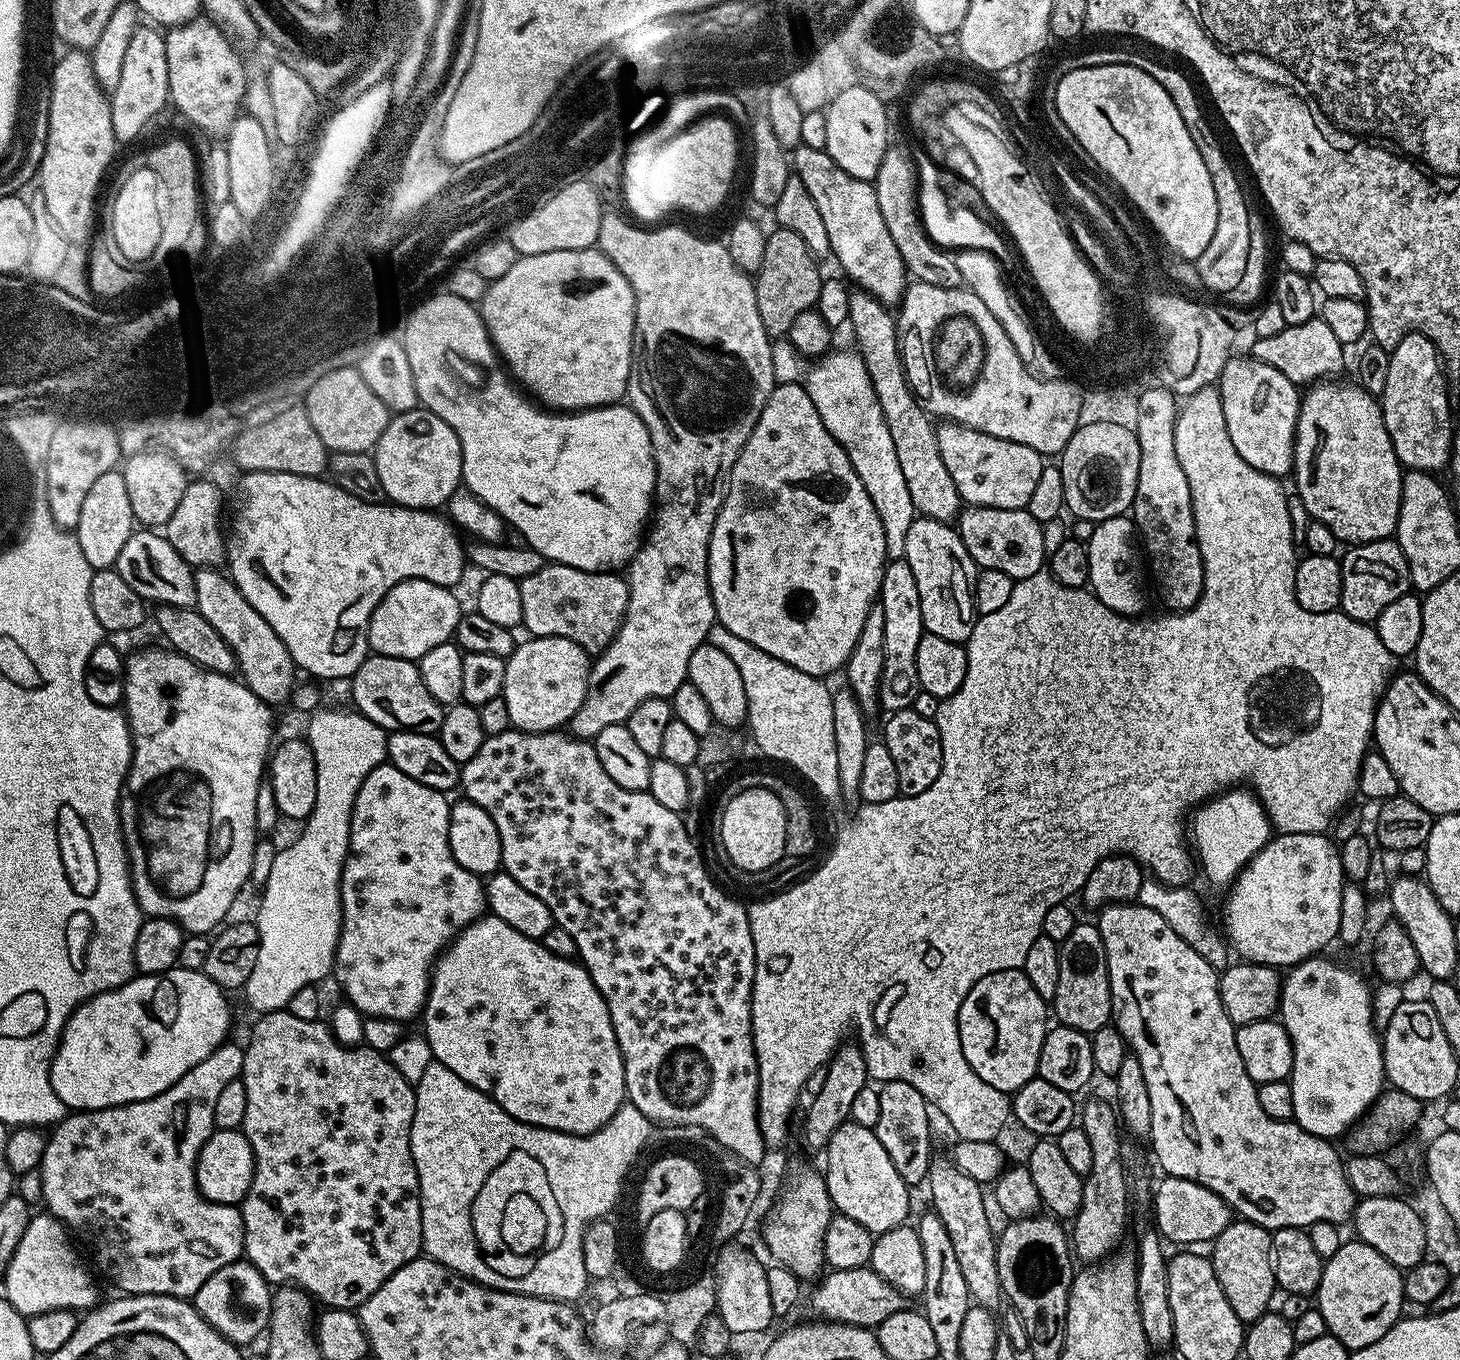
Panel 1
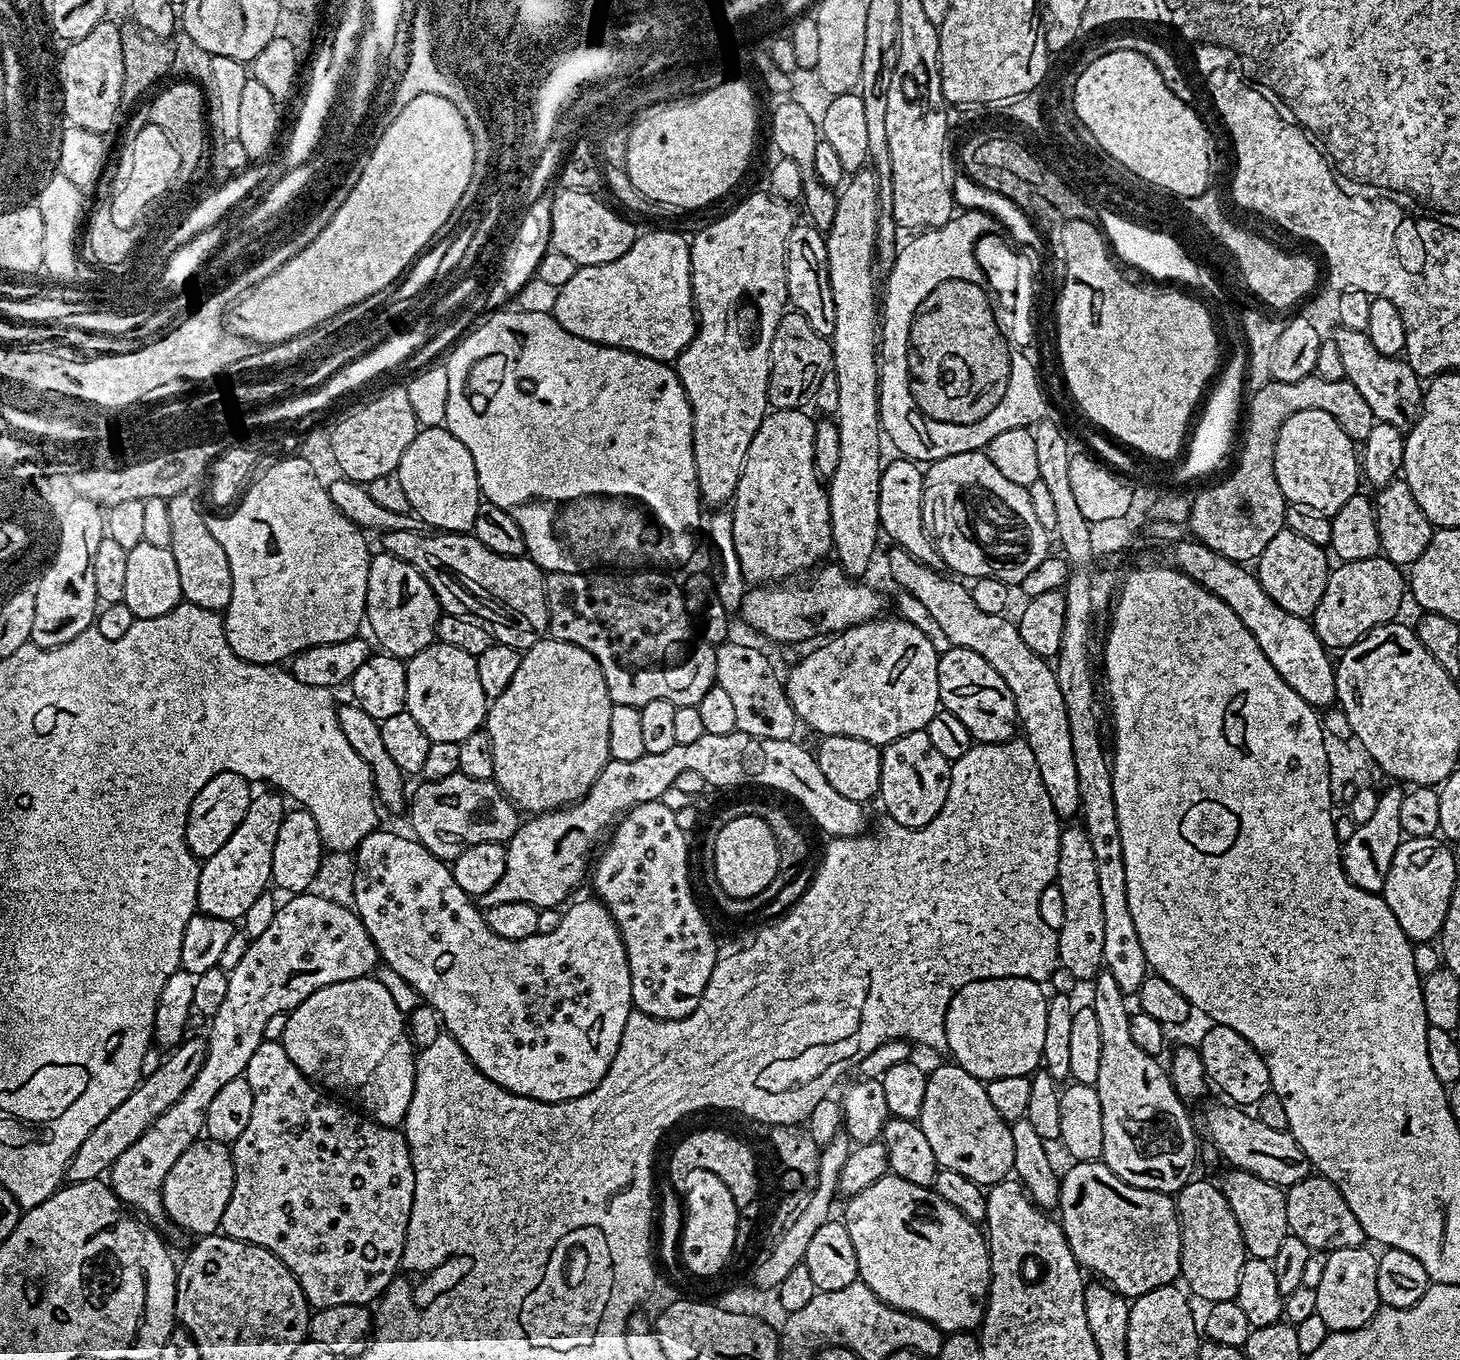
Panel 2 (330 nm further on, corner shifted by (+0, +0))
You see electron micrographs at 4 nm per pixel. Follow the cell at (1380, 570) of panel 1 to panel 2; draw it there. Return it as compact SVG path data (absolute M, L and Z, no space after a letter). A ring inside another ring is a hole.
M1377 554L1361 560L1345 560L1329 571L1322 602L1312 611L1312 629L1329 650L1343 650L1361 640L1367 632L1393 623L1406 600L1406 576L1387 556Z

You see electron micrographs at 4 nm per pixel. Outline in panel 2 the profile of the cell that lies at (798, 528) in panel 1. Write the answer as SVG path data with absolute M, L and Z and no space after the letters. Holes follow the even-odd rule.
M798 408L769 411L750 442L750 450L746 450L746 462L738 478L736 494L730 501L734 550L738 550L738 562L742 562L745 581L752 586L764 586L769 582L784 582L799 577L796 576L799 572L804 572L807 568L815 569L825 559L823 556L832 552L828 490L822 483L814 462L816 420L806 413L807 411Z

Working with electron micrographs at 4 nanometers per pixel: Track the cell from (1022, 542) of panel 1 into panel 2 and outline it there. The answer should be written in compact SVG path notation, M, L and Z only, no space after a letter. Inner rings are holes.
M984 450L950 454L927 465L924 474L924 525L928 527L928 534L936 544L943 567L953 568L948 570L960 578L993 576L1005 580L1010 586L1016 586L1050 555L1050 532L1034 515L1028 489L1004 477L998 471L998 466L990 462Z

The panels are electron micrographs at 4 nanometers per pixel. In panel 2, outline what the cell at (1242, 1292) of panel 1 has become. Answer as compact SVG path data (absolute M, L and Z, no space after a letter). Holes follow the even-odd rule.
M1193 1178L1175 1193L1174 1199L1180 1215L1180 1276L1188 1283L1187 1291L1193 1297L1208 1300L1209 1305L1235 1300L1246 1253L1238 1218L1234 1218L1234 1210L1230 1210L1221 1185Z

